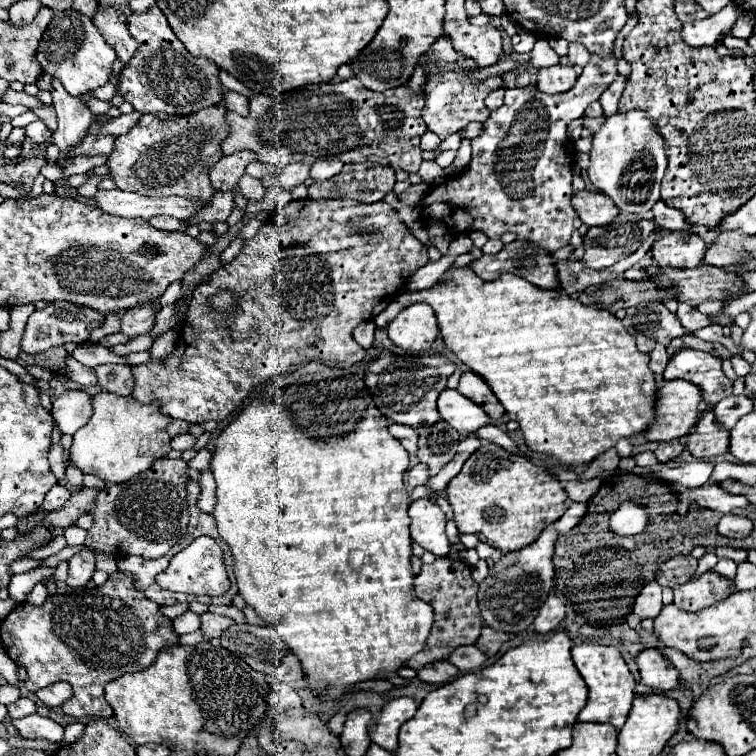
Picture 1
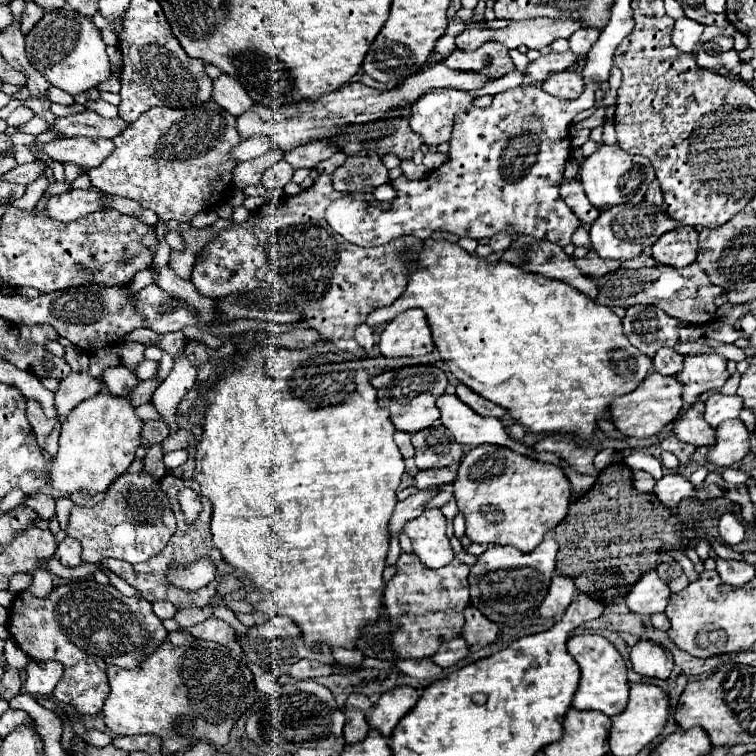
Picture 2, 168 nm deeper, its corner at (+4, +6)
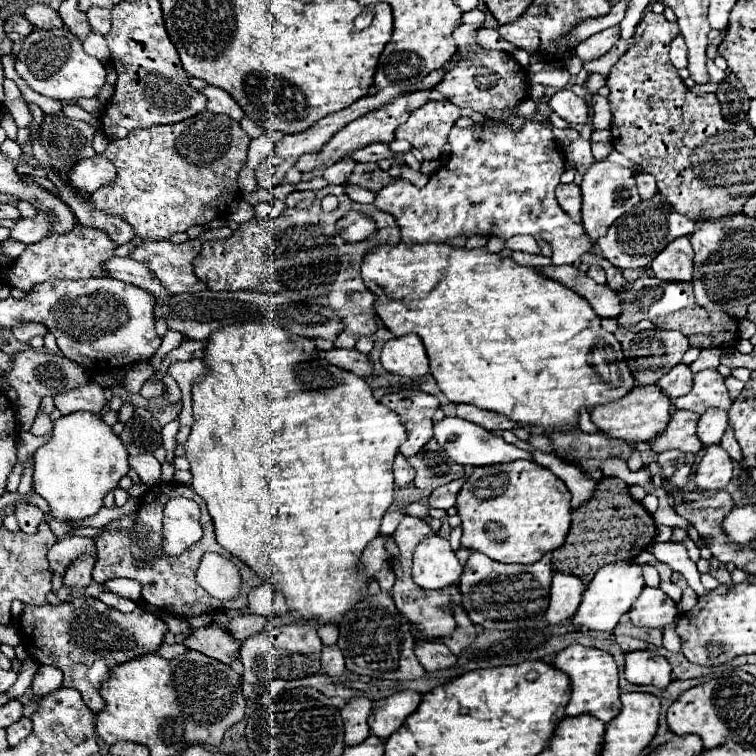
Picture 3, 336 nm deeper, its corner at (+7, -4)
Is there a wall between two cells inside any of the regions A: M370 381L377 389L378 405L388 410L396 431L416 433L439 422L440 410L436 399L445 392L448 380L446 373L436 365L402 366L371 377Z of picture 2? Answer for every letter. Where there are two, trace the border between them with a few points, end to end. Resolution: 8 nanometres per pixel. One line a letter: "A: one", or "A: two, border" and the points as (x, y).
A: one

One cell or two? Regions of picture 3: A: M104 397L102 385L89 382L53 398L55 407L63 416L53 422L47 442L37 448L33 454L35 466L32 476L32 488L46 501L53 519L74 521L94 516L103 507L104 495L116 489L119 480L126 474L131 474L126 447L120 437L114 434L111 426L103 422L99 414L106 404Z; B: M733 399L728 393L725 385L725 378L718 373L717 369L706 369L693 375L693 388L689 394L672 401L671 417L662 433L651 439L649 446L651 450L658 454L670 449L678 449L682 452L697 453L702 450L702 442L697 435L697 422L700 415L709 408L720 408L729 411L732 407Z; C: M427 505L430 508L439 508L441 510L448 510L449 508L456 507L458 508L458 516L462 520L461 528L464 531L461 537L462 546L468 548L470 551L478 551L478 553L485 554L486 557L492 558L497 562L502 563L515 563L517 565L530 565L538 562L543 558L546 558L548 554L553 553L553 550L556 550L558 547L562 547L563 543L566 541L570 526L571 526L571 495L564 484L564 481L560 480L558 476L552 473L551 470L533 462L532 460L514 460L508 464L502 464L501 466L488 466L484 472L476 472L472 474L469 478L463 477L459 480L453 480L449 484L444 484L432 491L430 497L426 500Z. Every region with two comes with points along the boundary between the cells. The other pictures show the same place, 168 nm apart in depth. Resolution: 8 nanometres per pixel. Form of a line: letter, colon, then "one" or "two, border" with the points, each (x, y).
A: two, border (99, 414), (91, 411), (77, 410), (63, 415)
B: two, border (672, 408), (689, 409), (699, 415)
C: two, border (467, 478), (457, 493), (455, 506)

